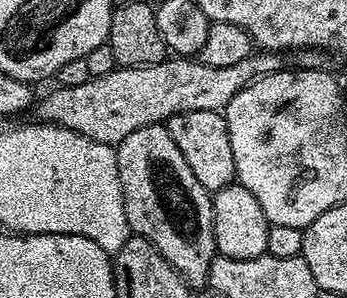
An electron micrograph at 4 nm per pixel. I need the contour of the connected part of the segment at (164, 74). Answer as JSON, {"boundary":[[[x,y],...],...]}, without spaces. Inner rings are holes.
{"boundary":[[[253,52],[226,68],[214,68],[192,56],[172,56],[162,62],[121,66],[106,76],[89,76],[86,84],[56,86],[53,94],[35,103],[35,117],[53,126],[70,128],[90,140],[116,146],[126,140],[130,132],[138,132],[143,126],[167,123],[176,114],[223,111],[242,88],[275,70],[285,69],[284,58],[280,52]]]}

